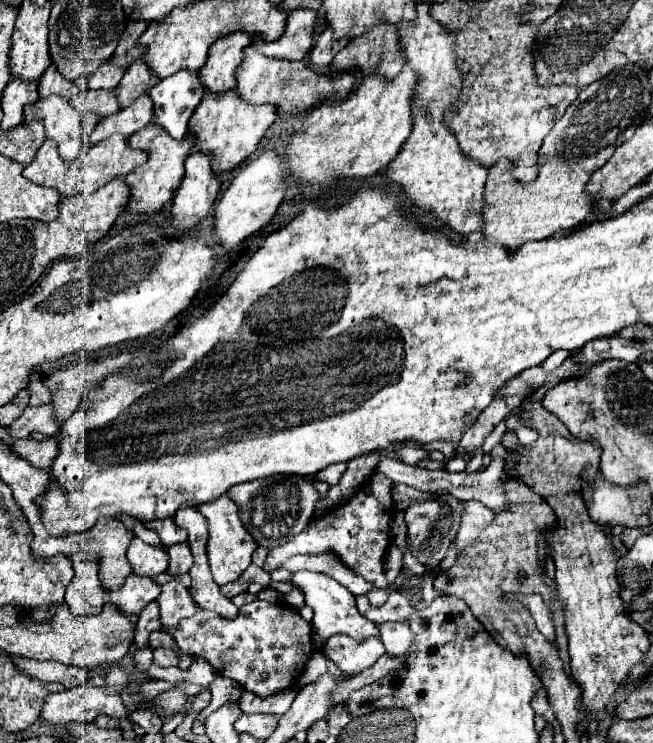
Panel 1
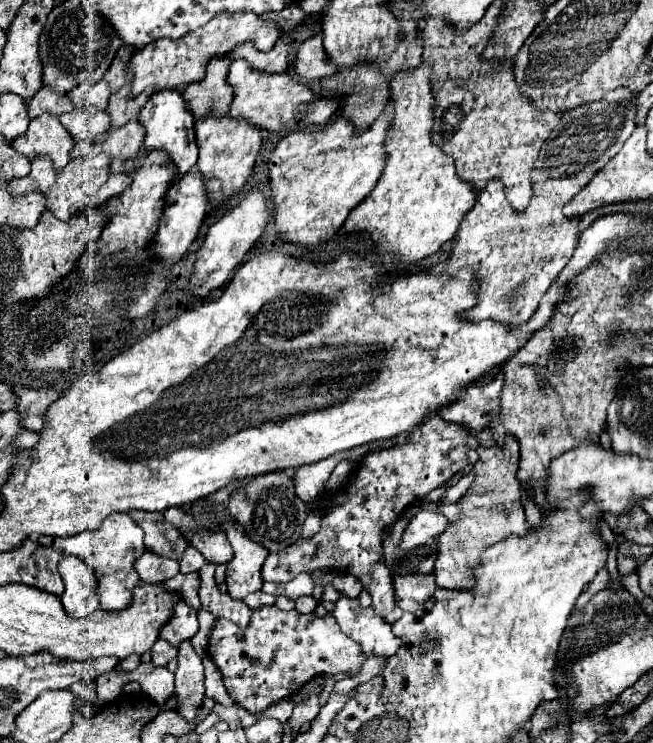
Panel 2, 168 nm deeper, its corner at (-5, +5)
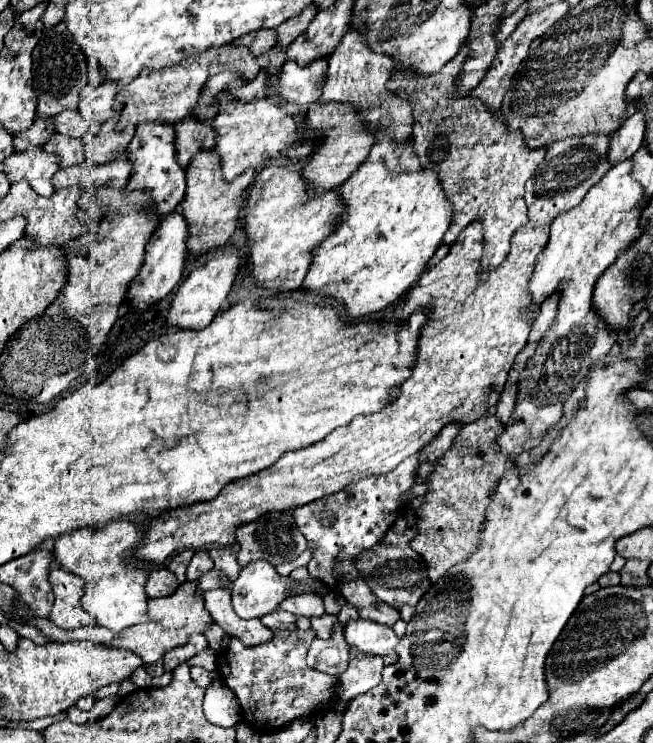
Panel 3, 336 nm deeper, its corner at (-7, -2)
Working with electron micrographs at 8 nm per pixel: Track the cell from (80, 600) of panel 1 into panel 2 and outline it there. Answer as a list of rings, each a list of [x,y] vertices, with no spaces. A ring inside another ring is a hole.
[[[65,555],[59,563],[59,573],[65,583],[65,593],[61,595],[61,603],[71,617],[89,617],[97,611],[99,597],[97,595],[97,577],[91,567],[81,561],[81,557]]]

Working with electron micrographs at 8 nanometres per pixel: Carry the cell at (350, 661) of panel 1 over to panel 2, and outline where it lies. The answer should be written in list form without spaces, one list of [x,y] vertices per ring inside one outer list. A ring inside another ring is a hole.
[[[275,605],[255,609],[245,629],[227,619],[215,619],[207,649],[223,673],[229,695],[249,713],[263,711],[283,697],[289,697],[315,675],[349,673],[355,677],[367,661],[361,645],[343,635],[331,615],[303,615],[297,609],[281,611]]]

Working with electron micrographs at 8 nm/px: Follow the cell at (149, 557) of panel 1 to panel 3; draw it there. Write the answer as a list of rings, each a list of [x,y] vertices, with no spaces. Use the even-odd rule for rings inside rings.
[[[159,568],[159,570],[153,570],[149,574],[149,580],[147,580],[147,594],[149,598],[161,598],[161,596],[169,596],[177,590],[179,582],[175,578],[175,574],[167,568]]]

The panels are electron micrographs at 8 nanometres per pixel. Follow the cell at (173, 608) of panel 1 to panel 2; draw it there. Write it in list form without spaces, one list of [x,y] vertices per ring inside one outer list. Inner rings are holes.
[[[179,601],[173,605],[171,619],[163,625],[159,637],[169,641],[173,647],[177,647],[181,641],[191,639],[197,633],[197,629],[199,629],[197,611],[189,607],[185,601]]]

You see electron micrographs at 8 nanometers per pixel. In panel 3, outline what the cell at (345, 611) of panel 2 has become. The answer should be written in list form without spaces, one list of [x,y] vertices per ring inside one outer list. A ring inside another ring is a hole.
[[[349,620],[345,628],[345,640],[367,654],[377,654],[385,660],[385,664],[397,662],[395,646],[399,638],[389,626],[377,624],[373,620]]]

